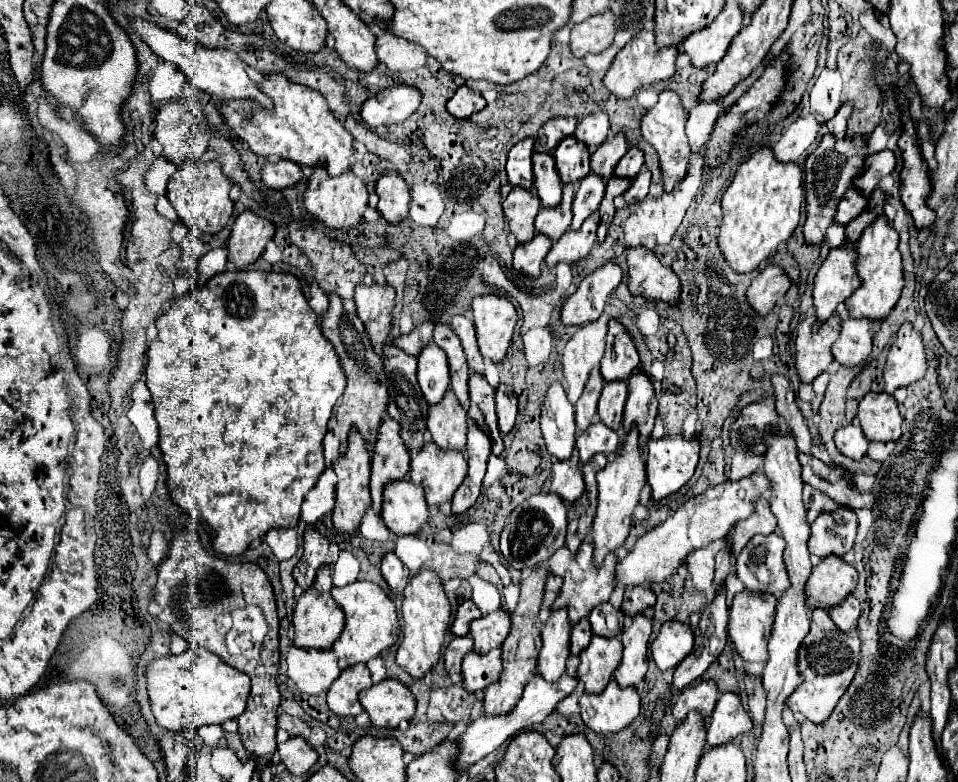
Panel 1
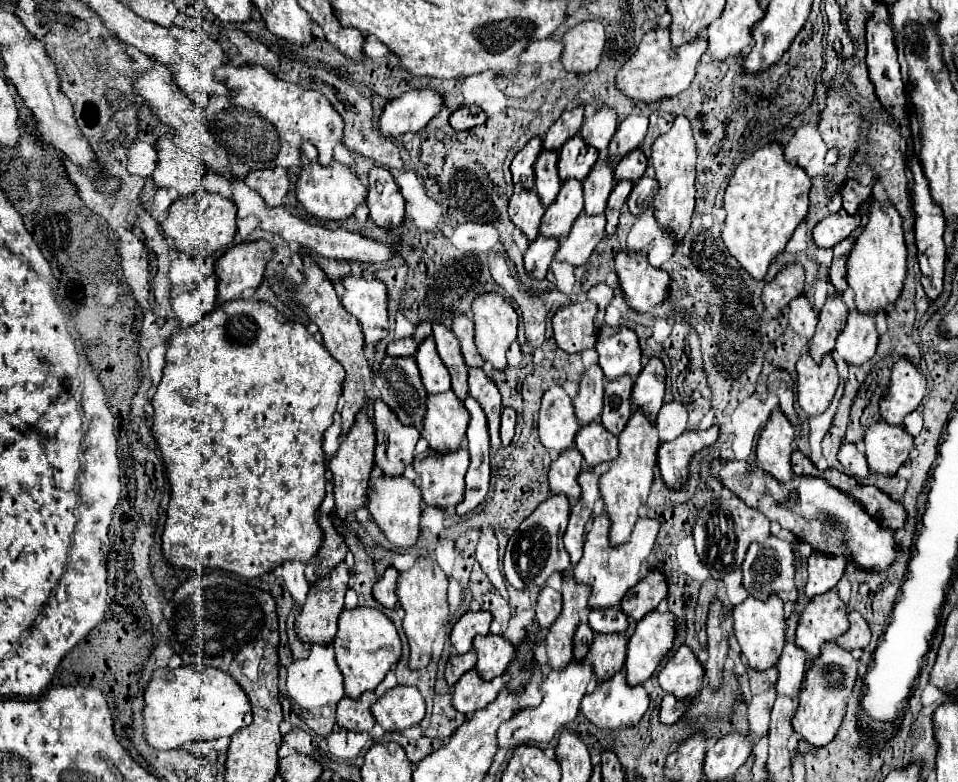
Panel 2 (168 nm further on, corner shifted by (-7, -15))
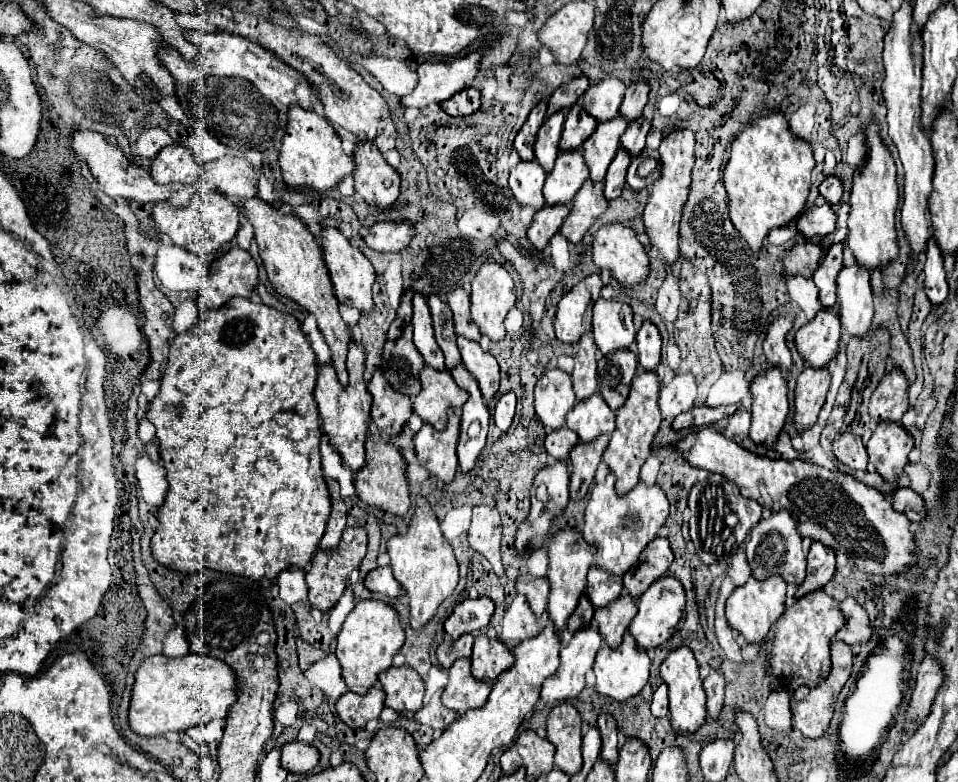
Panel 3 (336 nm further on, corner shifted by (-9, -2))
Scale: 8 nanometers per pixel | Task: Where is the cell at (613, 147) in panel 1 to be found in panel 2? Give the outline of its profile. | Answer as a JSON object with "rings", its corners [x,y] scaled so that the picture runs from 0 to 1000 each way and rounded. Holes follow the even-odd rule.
{"rings":[[[654,147],[648,152],[638,183],[636,183],[636,201],[646,206],[657,193],[665,191],[675,170],[675,150],[671,147]]]}

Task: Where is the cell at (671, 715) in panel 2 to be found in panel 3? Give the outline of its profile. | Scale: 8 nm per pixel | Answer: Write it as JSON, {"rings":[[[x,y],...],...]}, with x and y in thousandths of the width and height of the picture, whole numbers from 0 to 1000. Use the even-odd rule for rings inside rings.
{"rings":[[[690,875],[680,895],[680,910],[686,918],[692,918],[698,913],[698,903],[696,903],[696,875]]]}

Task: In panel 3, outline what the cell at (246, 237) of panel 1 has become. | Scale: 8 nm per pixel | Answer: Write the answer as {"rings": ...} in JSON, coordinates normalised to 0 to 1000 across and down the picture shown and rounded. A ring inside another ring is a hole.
{"rings":[[[243,315],[231,330],[222,332],[218,343],[218,363],[210,371],[208,391],[210,394],[227,394],[233,391],[243,379],[260,381],[260,376],[268,366],[268,338],[264,327]]]}

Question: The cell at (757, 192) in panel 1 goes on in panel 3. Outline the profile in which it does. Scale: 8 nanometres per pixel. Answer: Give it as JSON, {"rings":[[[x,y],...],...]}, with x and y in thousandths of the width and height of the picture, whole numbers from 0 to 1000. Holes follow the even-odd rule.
{"rings":[[[803,146],[796,151],[790,151],[784,156],[765,182],[763,202],[757,212],[757,240],[761,248],[761,276],[769,297],[776,302],[776,307],[782,312],[782,317],[790,325],[796,315],[796,307],[803,302],[807,292],[819,289],[826,281],[830,281],[842,258],[844,238],[847,238],[847,217],[851,212],[849,192],[844,182],[834,182],[826,174],[824,159],[817,146]]]}

